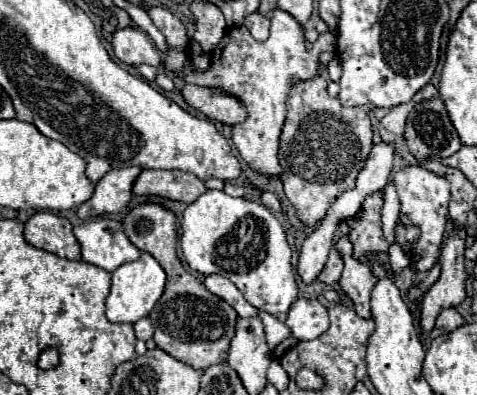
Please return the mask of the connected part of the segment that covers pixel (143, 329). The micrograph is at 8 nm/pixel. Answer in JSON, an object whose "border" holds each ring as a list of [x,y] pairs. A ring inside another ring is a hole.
{"border":[[[143,318],[143,320],[137,320],[135,324],[135,334],[139,340],[149,340],[153,336],[153,324],[149,318]]]}

